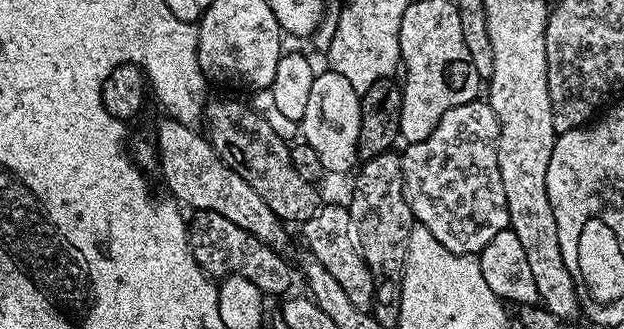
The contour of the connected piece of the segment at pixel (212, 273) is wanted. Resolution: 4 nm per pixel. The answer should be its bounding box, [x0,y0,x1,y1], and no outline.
[188,211,291,297]

